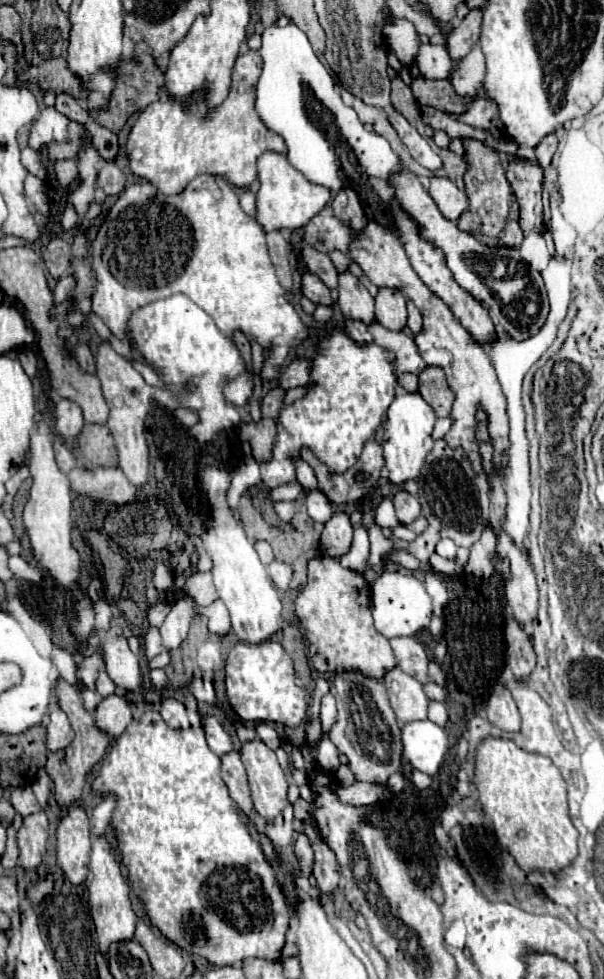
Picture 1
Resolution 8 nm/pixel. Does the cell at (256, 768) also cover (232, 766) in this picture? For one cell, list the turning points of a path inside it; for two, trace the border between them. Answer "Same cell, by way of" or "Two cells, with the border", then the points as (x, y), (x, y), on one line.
Two cells, with the border (238, 749), (241, 753), (241, 760), (243, 761), (243, 764), (246, 768), (246, 773), (249, 779), (249, 786), (251, 787), (253, 804), (256, 812)

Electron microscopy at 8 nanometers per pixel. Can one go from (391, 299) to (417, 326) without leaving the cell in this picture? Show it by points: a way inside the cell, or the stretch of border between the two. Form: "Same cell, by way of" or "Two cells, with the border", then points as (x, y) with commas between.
Two cells, with the border (406, 330), (408, 318), (408, 312), (406, 309), (407, 300)

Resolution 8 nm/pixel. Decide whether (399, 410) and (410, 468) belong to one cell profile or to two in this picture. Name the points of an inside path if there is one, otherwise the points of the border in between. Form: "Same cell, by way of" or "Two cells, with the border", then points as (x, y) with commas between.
Same cell, by way of (412, 427)

